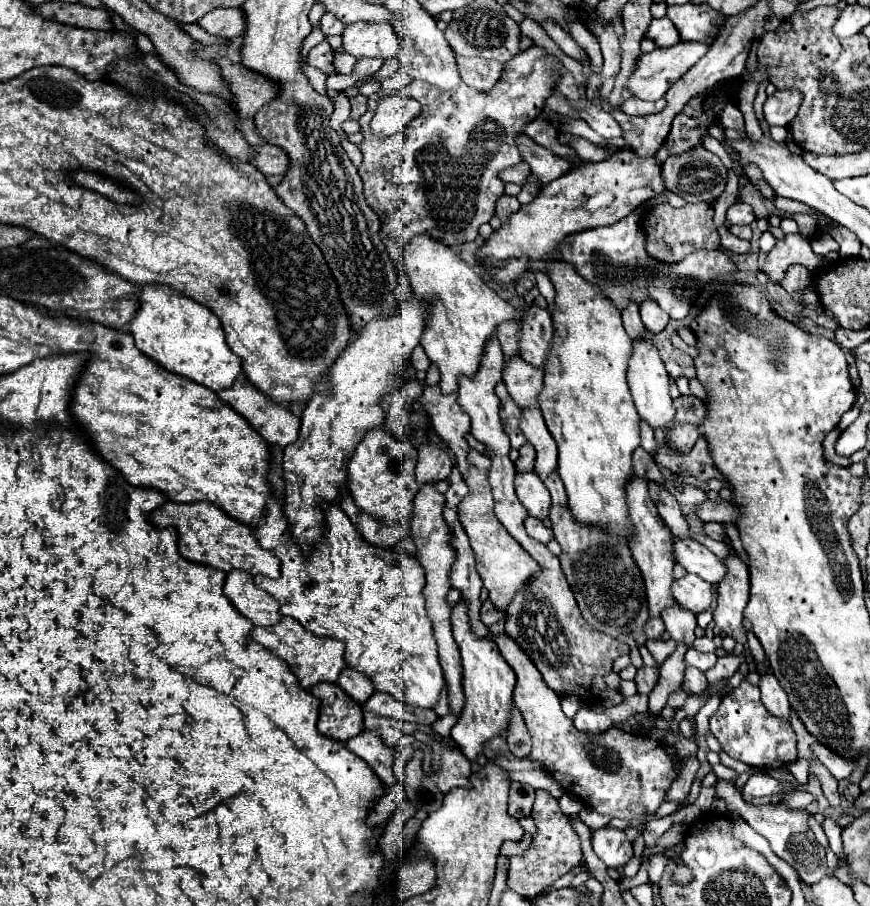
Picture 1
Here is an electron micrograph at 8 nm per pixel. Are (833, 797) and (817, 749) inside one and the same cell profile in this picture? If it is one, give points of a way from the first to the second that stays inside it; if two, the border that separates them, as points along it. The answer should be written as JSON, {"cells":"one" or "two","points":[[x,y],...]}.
{"cells":"two","points":[[813,759],[818,760],[819,764],[824,765],[824,767],[828,769],[828,771],[841,784]]}

